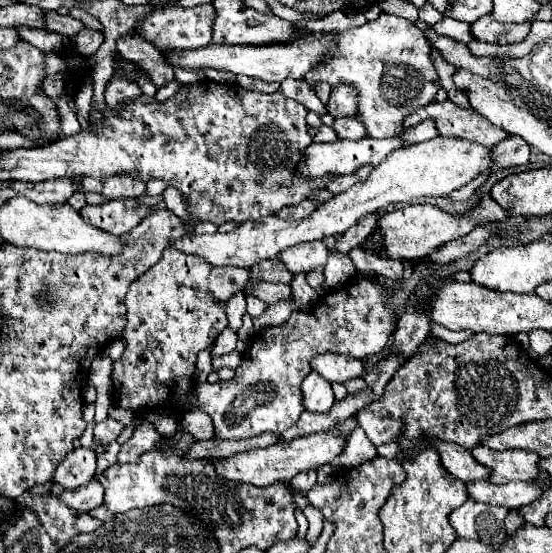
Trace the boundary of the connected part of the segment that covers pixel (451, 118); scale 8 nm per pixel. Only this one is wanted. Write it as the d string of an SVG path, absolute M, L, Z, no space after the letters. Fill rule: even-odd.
M449 99L443 103L431 103L427 107L421 107L419 111L415 111L415 115L411 115L411 119L407 119L407 123L403 123L403 127L413 127L425 119L435 119L439 135L443 137L471 139L487 147L493 147L507 137L507 131L501 131L499 127L491 125L473 107L463 109Z

